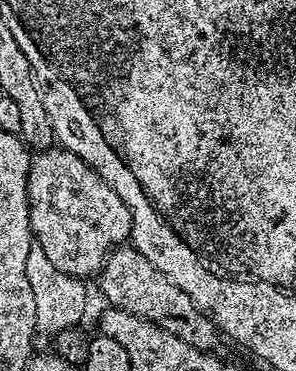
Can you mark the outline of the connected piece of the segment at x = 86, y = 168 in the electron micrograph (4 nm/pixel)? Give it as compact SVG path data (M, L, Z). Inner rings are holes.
M50 148L32 155L27 196L36 245L43 248L56 269L69 277L92 279L100 274L110 253L130 241L133 217L127 204L84 160L69 150Z

